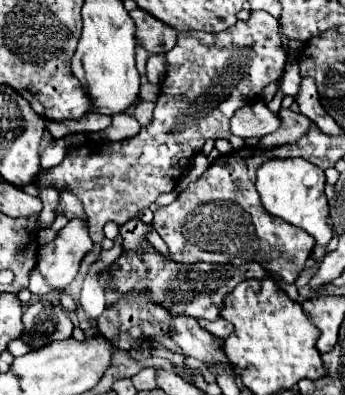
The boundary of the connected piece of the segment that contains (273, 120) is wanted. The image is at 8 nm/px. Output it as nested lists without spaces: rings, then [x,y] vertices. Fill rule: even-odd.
[[[262,101],[248,103],[248,107],[242,107],[236,111],[230,123],[232,135],[238,137],[264,137],[268,133],[274,133],[280,129],[282,119],[278,113],[272,113]]]

